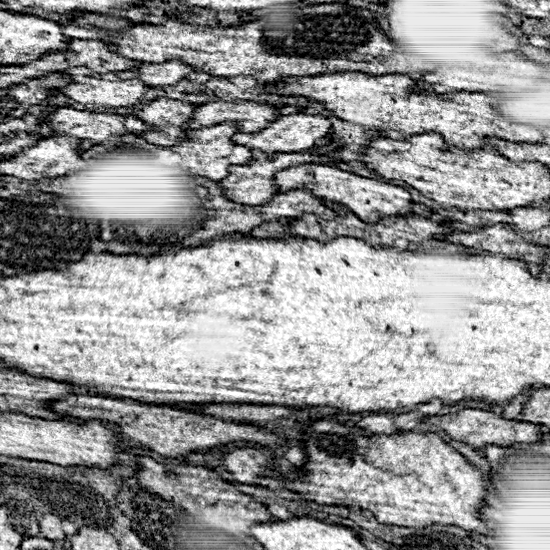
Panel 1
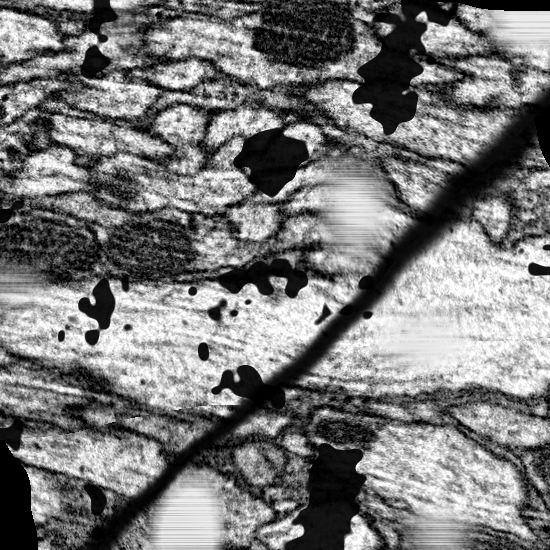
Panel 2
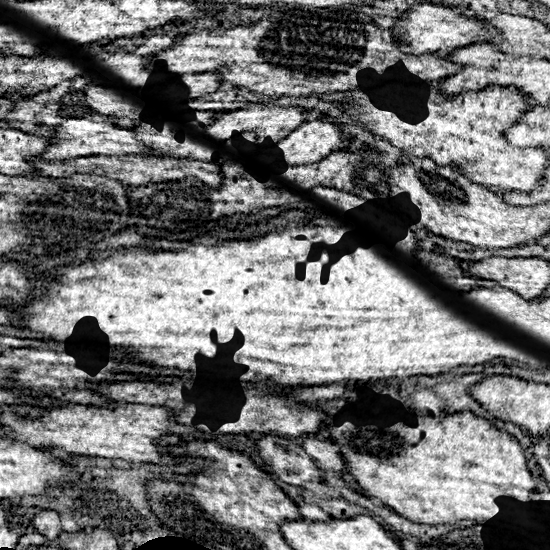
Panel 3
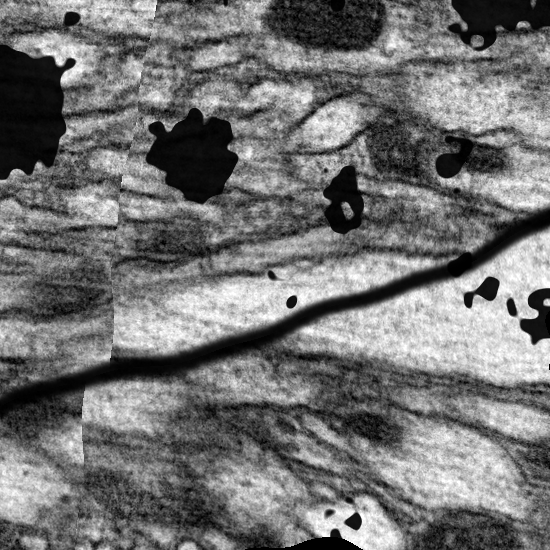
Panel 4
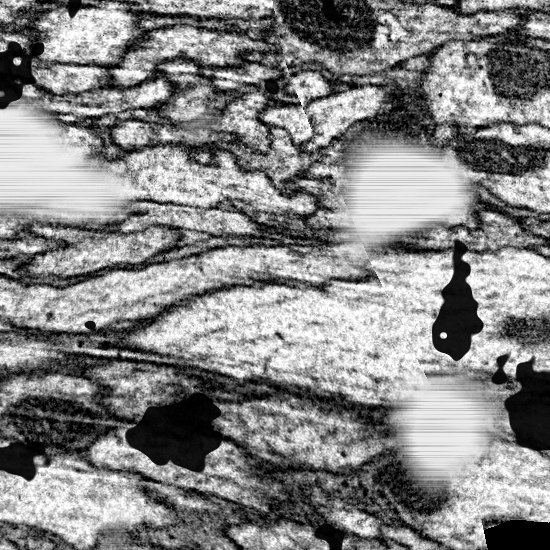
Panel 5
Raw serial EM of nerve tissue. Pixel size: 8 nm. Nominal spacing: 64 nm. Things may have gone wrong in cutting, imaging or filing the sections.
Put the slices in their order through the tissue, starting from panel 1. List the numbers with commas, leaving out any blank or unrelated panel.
1, 2, 3, 4, 5

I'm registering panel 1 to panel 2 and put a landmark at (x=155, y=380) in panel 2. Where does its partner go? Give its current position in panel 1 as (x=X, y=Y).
(x=151, y=372)

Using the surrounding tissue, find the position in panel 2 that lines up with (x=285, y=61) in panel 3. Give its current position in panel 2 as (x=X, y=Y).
(x=277, y=52)

